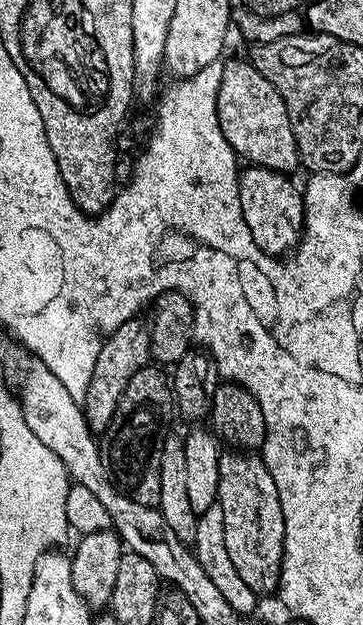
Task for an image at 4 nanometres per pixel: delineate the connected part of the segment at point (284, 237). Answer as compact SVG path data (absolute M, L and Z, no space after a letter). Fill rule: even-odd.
M249 166L246 169L237 178L243 222L247 222L247 230L251 230L251 238L259 250L268 256L284 257L296 249L305 227L305 198L302 189L298 185L296 188L286 173L276 172L274 168Z

